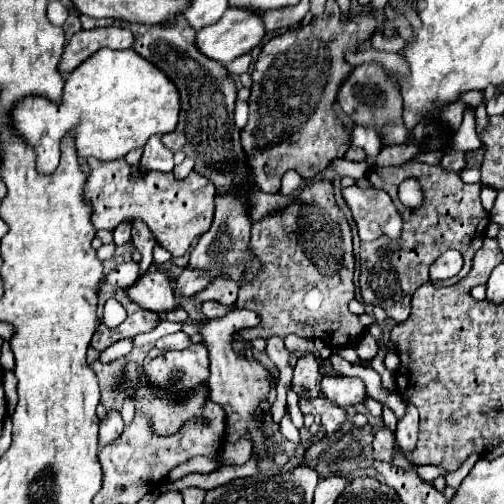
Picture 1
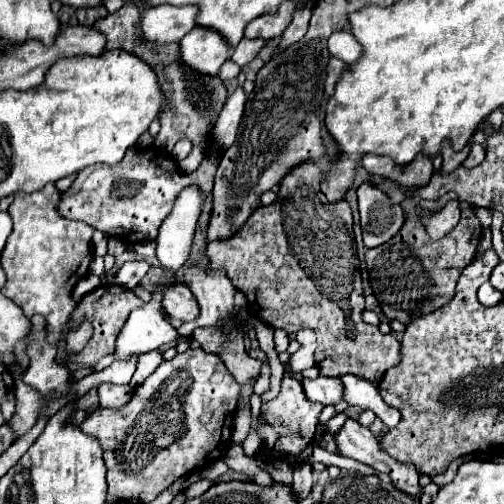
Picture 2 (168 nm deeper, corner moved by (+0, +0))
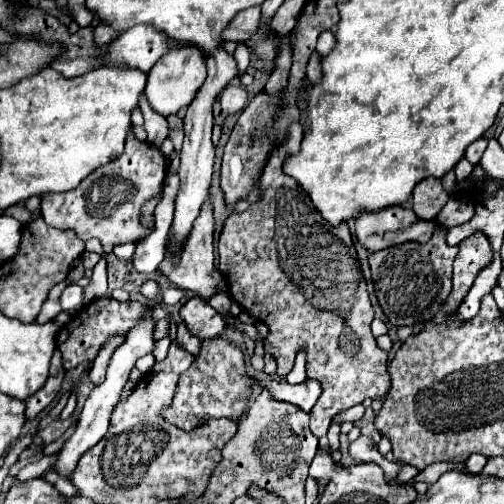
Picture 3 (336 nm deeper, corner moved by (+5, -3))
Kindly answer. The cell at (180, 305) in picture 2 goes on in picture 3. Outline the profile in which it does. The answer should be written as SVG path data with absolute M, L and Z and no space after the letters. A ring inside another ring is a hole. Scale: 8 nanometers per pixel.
M201 297L189 299L181 309L181 317L187 323L189 331L199 339L219 337L227 327L223 317Z

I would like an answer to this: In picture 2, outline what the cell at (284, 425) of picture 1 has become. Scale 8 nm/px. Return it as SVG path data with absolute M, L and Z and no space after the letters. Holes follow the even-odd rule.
M302 464L294 468L292 484L298 500L305 499L312 491L313 479L311 470L309 464Z

